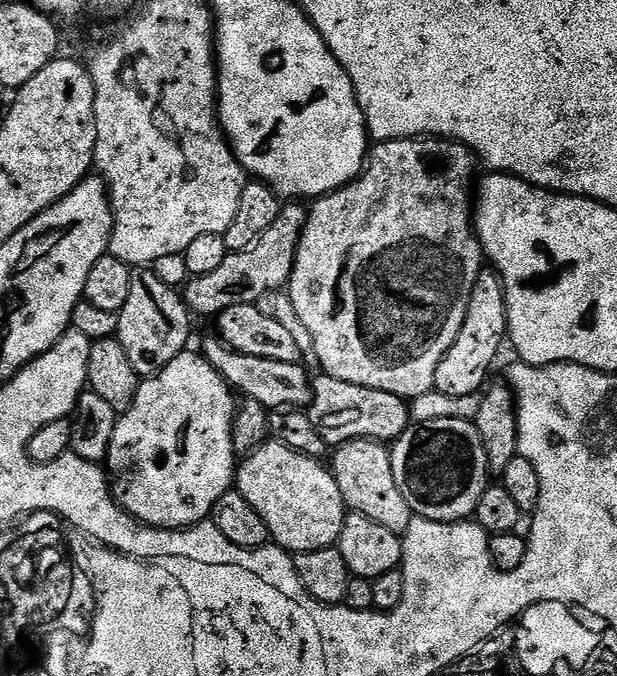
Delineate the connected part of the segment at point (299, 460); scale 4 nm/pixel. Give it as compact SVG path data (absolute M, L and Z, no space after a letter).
M279 442L263 444L257 452L243 457L236 474L234 488L242 494L242 498L246 498L246 502L250 502L250 506L254 506L254 510L258 510L262 522L266 522L269 537L285 552L295 554L322 550L333 547L339 541L346 515L344 499L338 490L336 477L313 456L295 452L290 446Z

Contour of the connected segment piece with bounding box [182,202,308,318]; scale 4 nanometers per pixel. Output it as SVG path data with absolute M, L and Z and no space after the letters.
M285 203L274 226L266 230L264 237L253 248L245 252L229 252L226 262L222 262L222 266L218 266L211 274L193 276L183 285L182 295L189 313L197 317L215 318L230 310L230 306L259 305L269 294L281 291L292 276L294 260L307 221L308 208L303 203Z

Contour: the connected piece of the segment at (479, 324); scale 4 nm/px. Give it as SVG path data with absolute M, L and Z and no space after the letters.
M485 266L478 274L478 282L474 282L474 290L470 290L470 306L466 306L462 330L458 330L454 346L450 346L442 362L438 362L438 374L434 374L435 391L451 398L479 393L489 383L488 375L496 364L496 355L499 354L500 347L506 344L507 336L508 315L504 284L491 267Z

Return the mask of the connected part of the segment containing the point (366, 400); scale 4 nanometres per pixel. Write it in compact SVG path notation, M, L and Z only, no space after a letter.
M317 376L312 380L312 402L306 411L328 445L339 446L351 440L395 442L410 426L409 401L398 394L370 390L370 386L354 386L354 382L342 382L333 376Z

